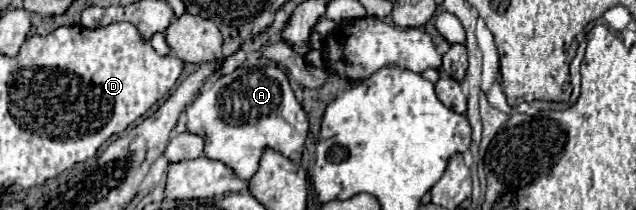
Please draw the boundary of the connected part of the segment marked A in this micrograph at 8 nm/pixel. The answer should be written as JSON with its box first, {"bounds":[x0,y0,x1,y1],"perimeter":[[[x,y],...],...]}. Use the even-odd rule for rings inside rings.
{"bounds":[186,67,308,181],"perimeter":[[[238,67],[232,73],[210,81],[196,101],[186,107],[188,133],[204,139],[204,157],[222,161],[238,179],[248,181],[256,171],[266,149],[282,153],[300,163],[308,135],[308,115],[296,101],[288,77],[278,67]],[[226,107],[242,107],[238,119],[226,117]]]}

